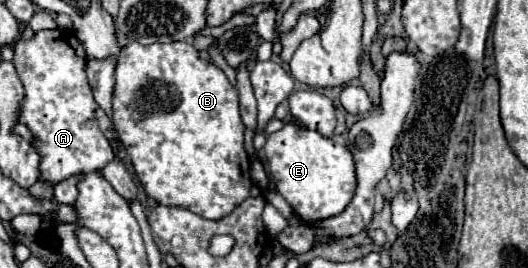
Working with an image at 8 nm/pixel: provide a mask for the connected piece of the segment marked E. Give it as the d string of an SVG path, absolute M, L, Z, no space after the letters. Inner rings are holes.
M286 123L278 133L268 135L264 155L268 159L270 179L276 185L276 191L306 225L316 225L340 215L354 197L358 181L350 149L318 131L304 129L298 123Z

